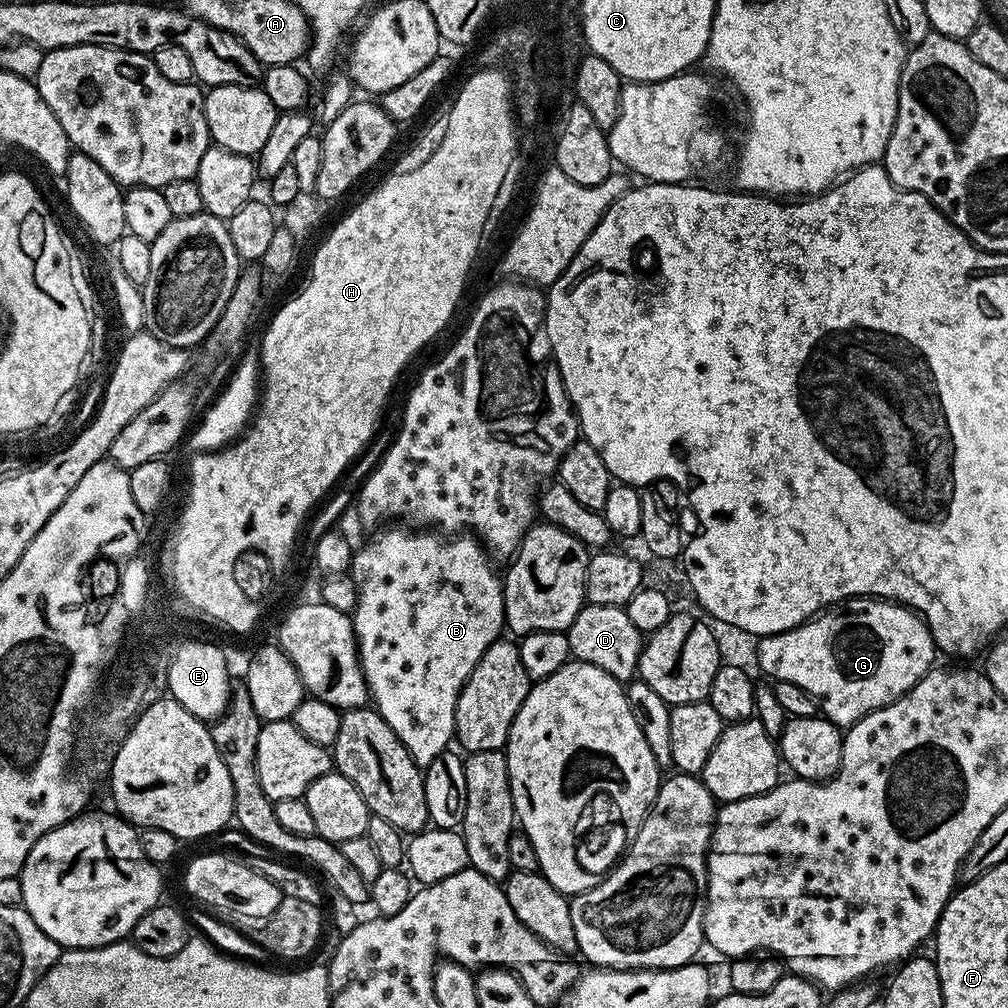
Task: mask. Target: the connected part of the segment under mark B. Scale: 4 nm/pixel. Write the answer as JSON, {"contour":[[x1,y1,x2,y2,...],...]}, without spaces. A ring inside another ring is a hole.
{"contour":[[396,528,393,532,382,533,373,544,365,543,363,545,365,548,361,552,359,549,353,555,350,565,351,575,356,575,357,581,355,580,355,583,358,585,358,595,354,600,356,613,353,611,350,619,352,632,356,636,356,646,364,669,364,676,368,679,371,703,379,712,380,717,388,723,390,730,402,742,404,749,412,756,412,761,421,766,434,762,434,758,441,756,453,743,456,728,454,710,456,709,456,699,460,693,460,687,468,680,468,675,472,673,482,654,501,635,502,629,505,627,504,589,498,576,492,573,491,566,484,561,485,553,482,551,481,545,472,538,452,538,449,540,452,540,449,544,439,544,438,541,431,540,428,536,415,536,412,532,403,532,402,529]]}

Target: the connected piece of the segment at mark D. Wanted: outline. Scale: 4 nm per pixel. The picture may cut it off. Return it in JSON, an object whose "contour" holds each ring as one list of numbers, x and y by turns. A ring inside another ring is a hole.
{"contour":[[588,604,581,608,567,633,568,651,575,659,586,662,590,666,598,666,606,670,606,674,621,682,631,681,637,675,642,634,634,626,634,622,630,622,624,608]]}

